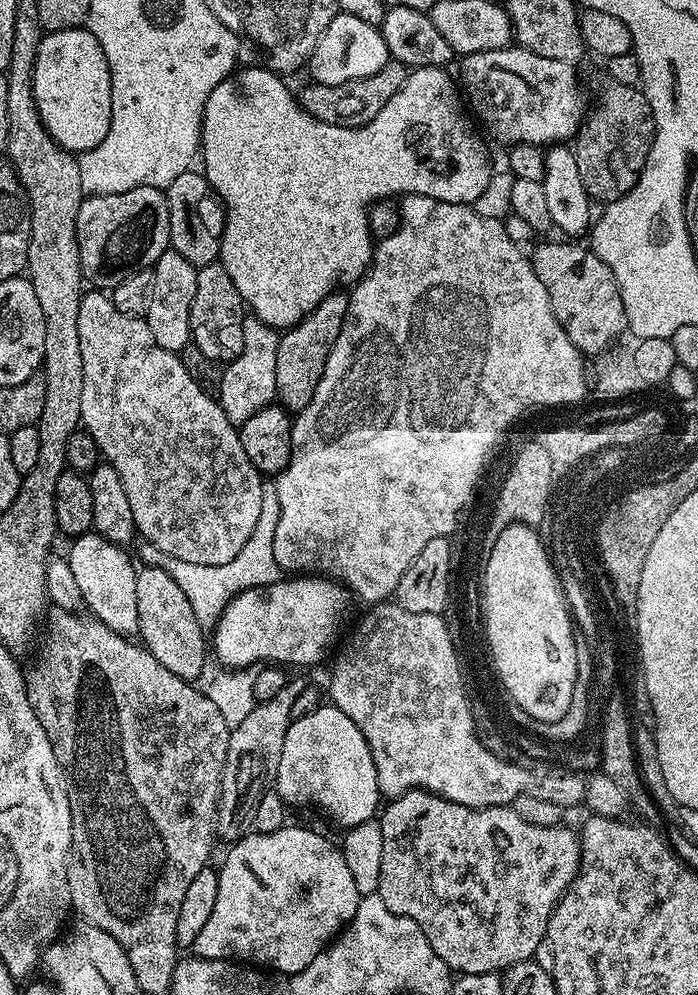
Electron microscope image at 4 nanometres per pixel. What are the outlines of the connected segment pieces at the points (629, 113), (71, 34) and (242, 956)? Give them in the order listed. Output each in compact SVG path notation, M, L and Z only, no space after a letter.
M611 82L605 83L605 85L596 104L594 100L594 107L591 109L590 115L580 125L580 131L574 137L578 174L582 174L582 182L586 186L589 196L596 202L620 200L636 185L640 171L644 168L646 158L652 149L652 140L656 136L654 114L650 110L650 102L646 102L643 91L639 87L631 88Z
M87 27L50 32L41 39L34 66L34 102L46 130L67 152L88 152L106 138L112 121L110 70L98 38Z
M285 826L274 833L253 831L245 834L231 845L224 856L224 865L219 865L218 899L214 902L214 914L210 922L202 926L194 945L195 955L203 960L231 960L251 962L276 974L301 972L318 958L322 949L336 939L358 910L361 895L354 886L354 874L346 866L346 858L320 832L312 828Z

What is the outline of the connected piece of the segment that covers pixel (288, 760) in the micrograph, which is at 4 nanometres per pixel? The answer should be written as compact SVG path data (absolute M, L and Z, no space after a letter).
M334 706L318 707L313 713L292 721L282 742L282 758L274 780L275 792L285 805L313 804L321 808L340 830L373 819L382 804L370 746L362 730Z

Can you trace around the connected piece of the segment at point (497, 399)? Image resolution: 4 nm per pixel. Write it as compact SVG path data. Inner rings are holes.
M408 194L399 201L400 205L400 225L394 234L390 234L390 238L379 241L375 245L372 253L372 263L369 264L367 272L358 280L351 289L348 296L348 309L346 310L346 318L342 322L342 326L338 330L338 338L334 342L334 346L330 350L330 358L326 358L326 370L322 374L322 378L318 382L318 390L314 390L314 398L310 402L310 406L306 406L292 422L292 454L286 471L275 477L274 490L278 494L278 502L280 503L280 517L278 518L278 530L274 538L274 556L276 565L288 574L319 574L325 578L331 578L345 586L353 593L356 592L364 600L369 600L369 605L375 606L381 602L387 601L389 598L395 597L398 582L402 582L402 574L406 574L406 570L410 570L410 562L414 562L414 558L418 558L418 553L423 550L430 542L434 542L434 538L442 538L443 536L451 537L452 531L456 528L456 523L460 520L460 515L464 512L464 507L472 500L472 495L476 492L476 483L480 480L480 475L484 472L484 467L488 464L488 459L492 456L492 451L496 448L496 443L500 440L500 435L523 414L527 408L544 408L547 404L576 404L584 396L584 363L585 357L570 342L570 338L566 338L566 330L562 330L562 326L558 322L558 318L554 318L554 310L550 306L550 294L546 294L546 286L542 286L538 274L532 268L531 259L526 255L525 249L521 245L516 244L510 238L510 234L506 234L503 223L494 217L483 217L482 214L475 211L472 206L466 204L458 204L451 199L435 200L435 195L417 196Z

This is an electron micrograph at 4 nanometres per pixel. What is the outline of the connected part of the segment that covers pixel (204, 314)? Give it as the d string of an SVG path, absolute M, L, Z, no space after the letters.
M217 262L207 264L196 273L198 286L194 286L194 302L190 302L191 343L206 354L215 364L224 366L242 354L242 326L246 315L244 299L238 294L238 286L226 274L224 265Z

